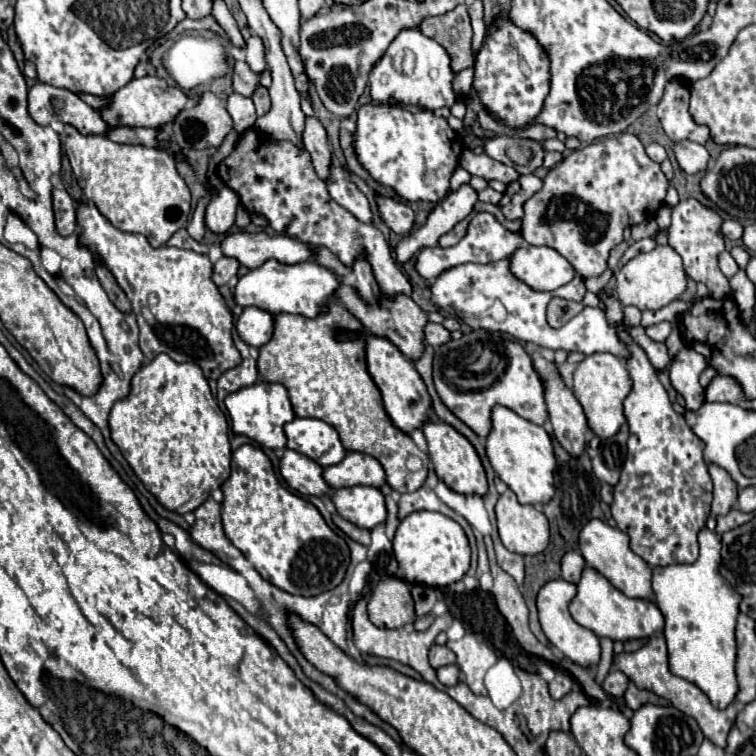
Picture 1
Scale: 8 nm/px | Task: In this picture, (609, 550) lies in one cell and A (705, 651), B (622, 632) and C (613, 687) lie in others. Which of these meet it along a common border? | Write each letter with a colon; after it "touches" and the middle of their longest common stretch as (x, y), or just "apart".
A: touches (651, 584)
B: touches (615, 586)
C: apart

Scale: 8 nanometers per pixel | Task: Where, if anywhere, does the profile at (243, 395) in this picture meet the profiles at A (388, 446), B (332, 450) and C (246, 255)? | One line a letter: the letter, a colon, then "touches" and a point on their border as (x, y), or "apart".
A: touches (286, 390)
B: touches (284, 430)
C: apart

